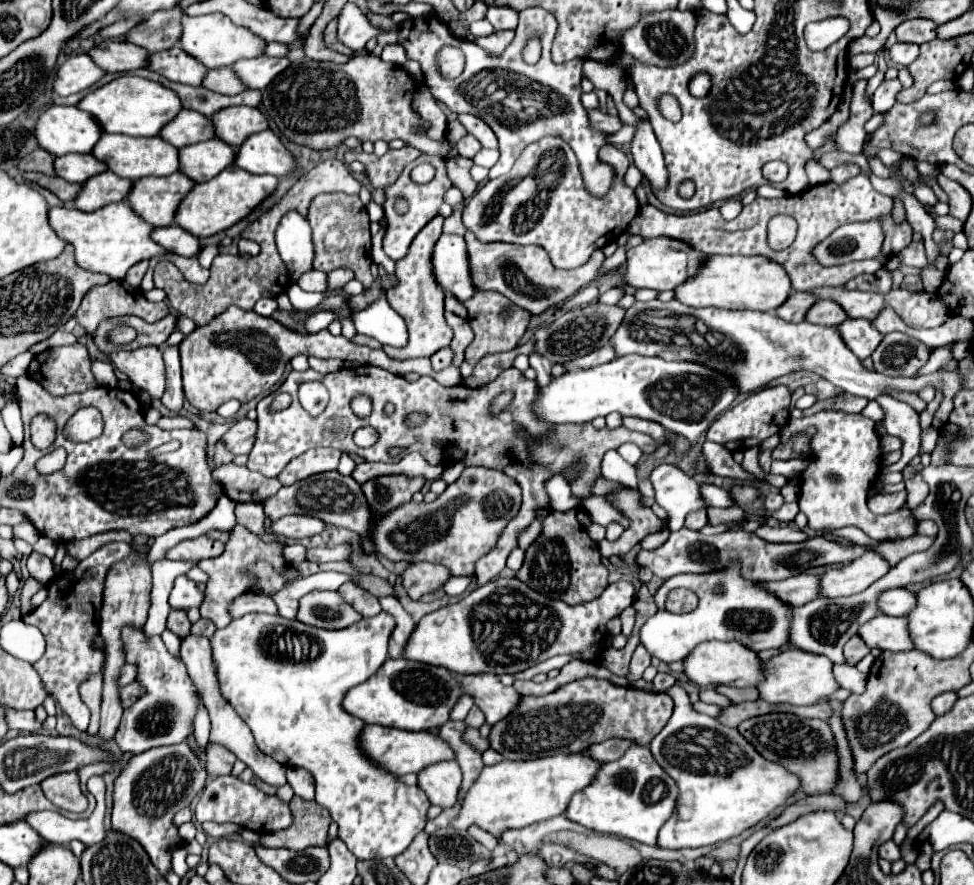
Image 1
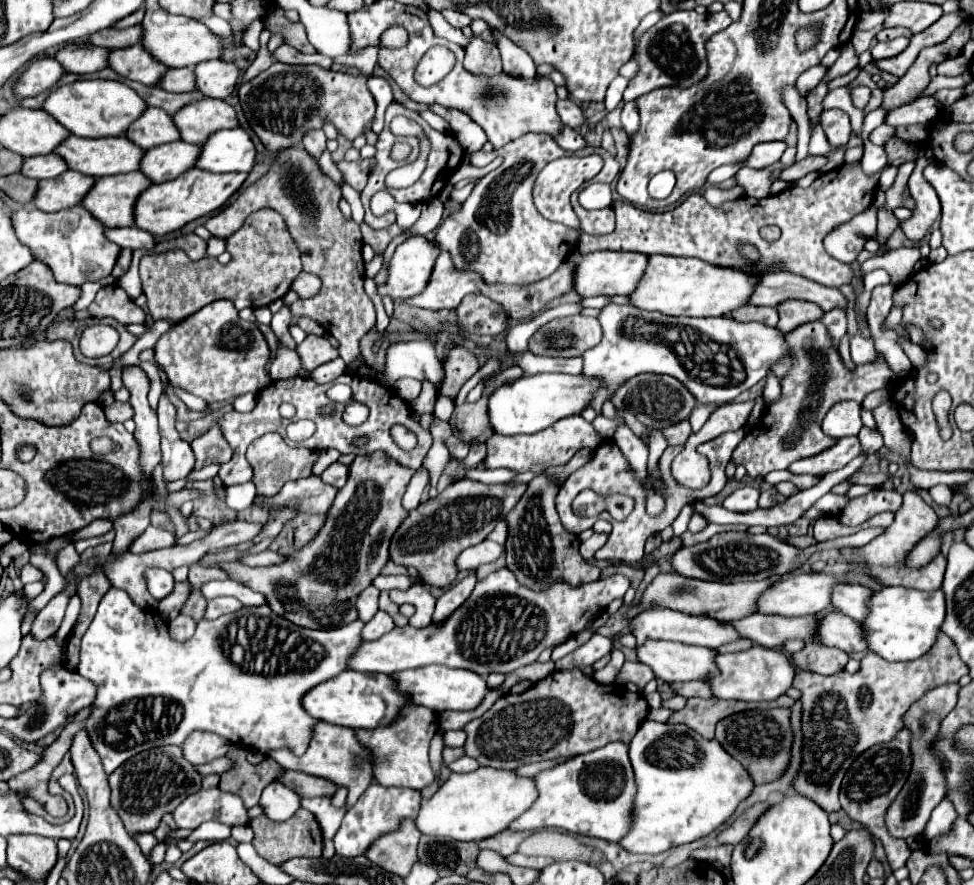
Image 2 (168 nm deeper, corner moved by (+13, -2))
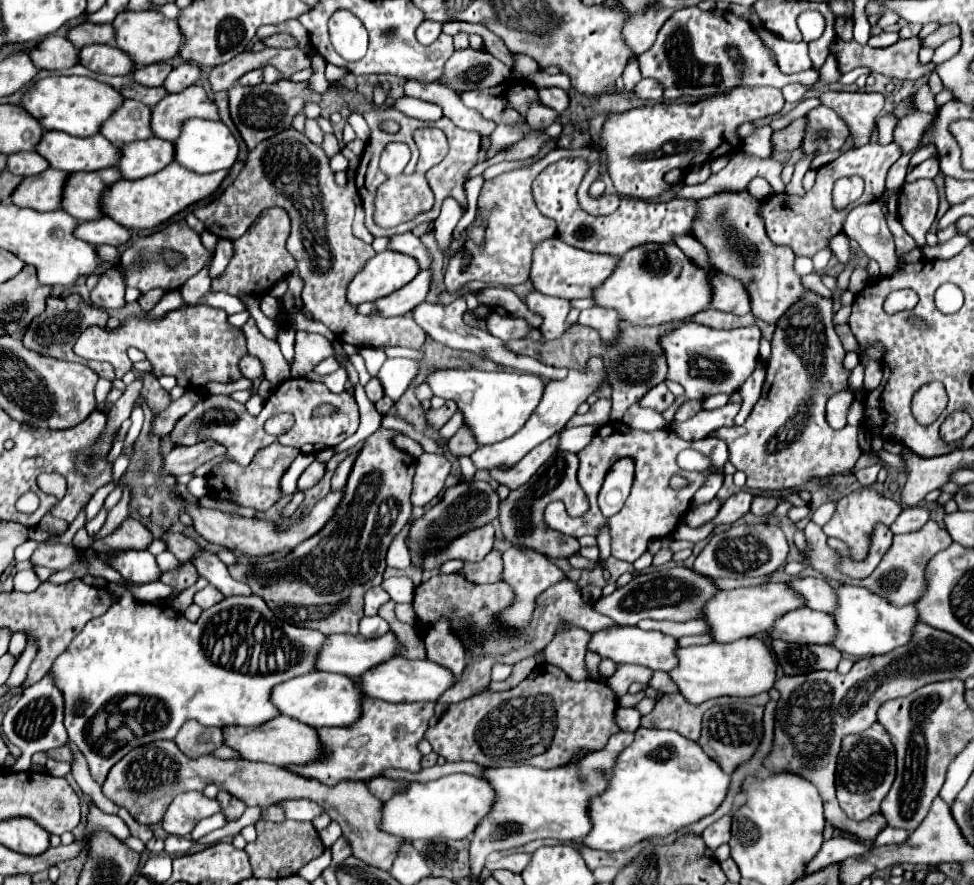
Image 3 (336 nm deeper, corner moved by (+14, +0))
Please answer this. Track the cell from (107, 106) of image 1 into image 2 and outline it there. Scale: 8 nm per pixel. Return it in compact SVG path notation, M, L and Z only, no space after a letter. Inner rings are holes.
M81 79L71 85L57 87L51 91L47 97L43 109L51 113L65 129L69 129L77 137L87 137L87 139L97 139L97 137L117 137L125 135L129 125L141 117L141 113L147 109L145 101L129 89L121 81L107 81L107 79Z

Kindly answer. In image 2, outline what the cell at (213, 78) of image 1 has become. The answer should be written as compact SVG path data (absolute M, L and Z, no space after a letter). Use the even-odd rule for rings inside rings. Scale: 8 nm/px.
M169 69L167 75L161 79L159 87L173 93L197 91L197 79L193 77L193 69Z

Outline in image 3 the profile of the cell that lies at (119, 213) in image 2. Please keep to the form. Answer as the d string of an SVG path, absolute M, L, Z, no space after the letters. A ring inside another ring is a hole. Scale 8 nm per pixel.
M116 167L100 169L92 173L70 173L64 183L62 195L62 209L78 221L92 221L102 217L100 215L100 195L116 183L120 171Z

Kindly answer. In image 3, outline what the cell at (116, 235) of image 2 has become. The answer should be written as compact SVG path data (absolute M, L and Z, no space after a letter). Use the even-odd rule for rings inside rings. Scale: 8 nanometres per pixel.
M106 217L78 223L74 235L92 245L124 245L130 241L130 231Z

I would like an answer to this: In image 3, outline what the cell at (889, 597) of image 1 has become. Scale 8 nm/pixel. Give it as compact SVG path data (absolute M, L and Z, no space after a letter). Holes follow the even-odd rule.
M802 577L802 579L792 579L786 581L786 585L796 591L804 601L806 607L832 613L836 609L836 593L834 587L822 579L822 577Z

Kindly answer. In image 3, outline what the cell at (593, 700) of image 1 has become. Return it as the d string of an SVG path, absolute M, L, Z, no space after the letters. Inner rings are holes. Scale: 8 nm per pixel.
M542 663L516 687L502 693L480 693L472 699L464 699L450 705L434 727L426 731L434 753L446 761L474 761L480 767L512 767L512 765L532 765L540 769L552 769L566 765L580 749L598 751L602 749L610 735L618 731L614 723L616 697L612 689L602 681L572 681L554 665Z

